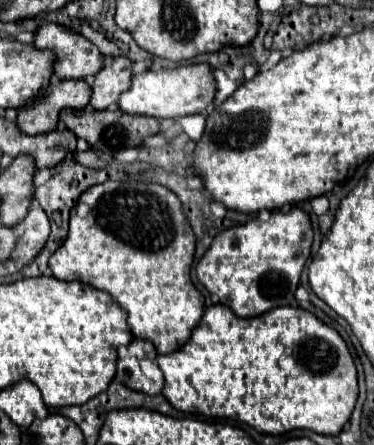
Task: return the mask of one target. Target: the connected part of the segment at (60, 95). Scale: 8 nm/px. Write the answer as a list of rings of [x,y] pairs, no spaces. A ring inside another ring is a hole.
[[[60,80],[48,86],[40,102],[28,102],[18,110],[16,124],[24,134],[44,134],[56,130],[62,108],[82,110],[90,100],[92,88],[84,80]]]

